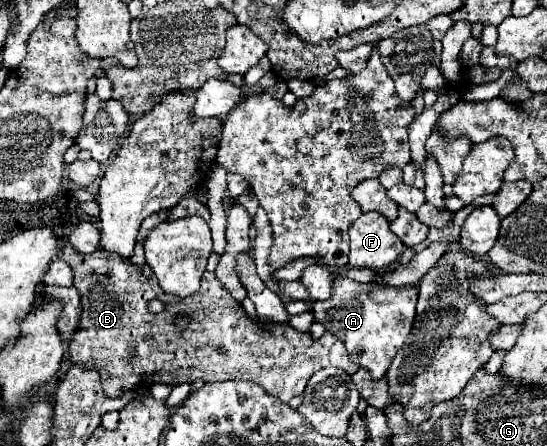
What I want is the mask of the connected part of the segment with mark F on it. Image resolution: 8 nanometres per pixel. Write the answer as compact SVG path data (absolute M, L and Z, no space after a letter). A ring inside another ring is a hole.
M362 213L358 221L350 227L350 265L352 267L368 267L374 271L382 271L400 259L404 251L404 243L390 231L390 225L380 213Z

